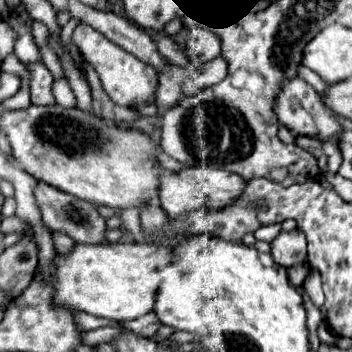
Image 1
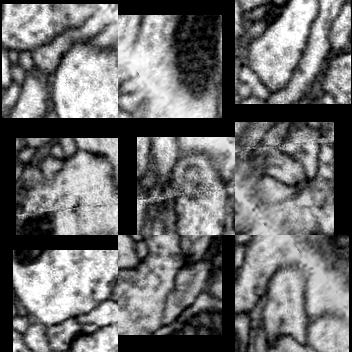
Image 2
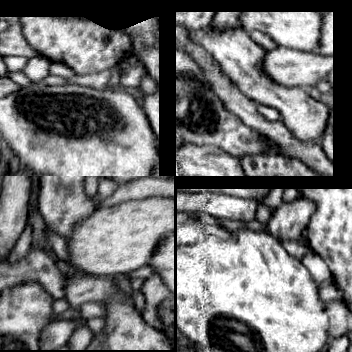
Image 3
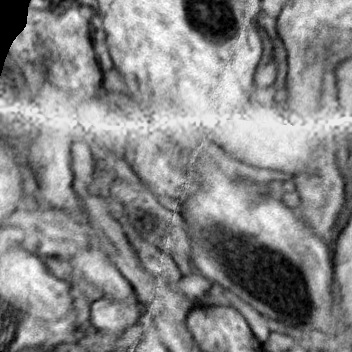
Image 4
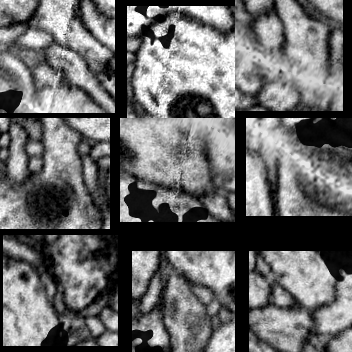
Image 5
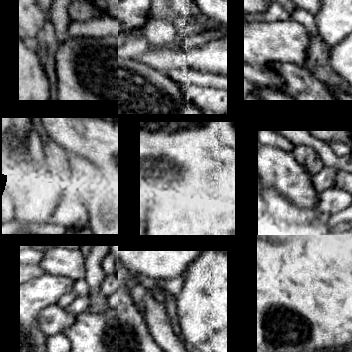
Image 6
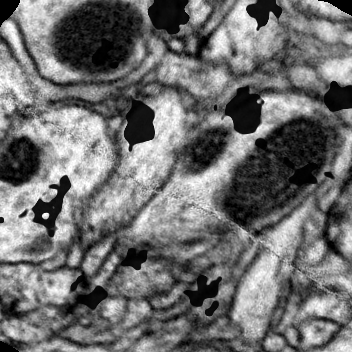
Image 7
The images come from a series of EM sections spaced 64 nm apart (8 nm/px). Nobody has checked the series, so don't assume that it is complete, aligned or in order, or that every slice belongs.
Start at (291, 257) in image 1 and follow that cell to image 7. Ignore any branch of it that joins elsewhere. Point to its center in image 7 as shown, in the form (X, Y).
(114, 308)

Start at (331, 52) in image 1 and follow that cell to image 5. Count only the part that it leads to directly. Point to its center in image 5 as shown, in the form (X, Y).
(302, 270)

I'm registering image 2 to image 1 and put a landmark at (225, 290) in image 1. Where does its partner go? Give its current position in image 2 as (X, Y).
(96, 216)

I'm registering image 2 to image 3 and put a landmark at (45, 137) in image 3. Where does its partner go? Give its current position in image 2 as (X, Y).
(166, 33)

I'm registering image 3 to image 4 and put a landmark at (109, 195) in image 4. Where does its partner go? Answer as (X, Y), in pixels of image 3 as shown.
(243, 121)

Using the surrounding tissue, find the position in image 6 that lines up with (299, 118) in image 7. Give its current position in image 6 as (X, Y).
(83, 87)

